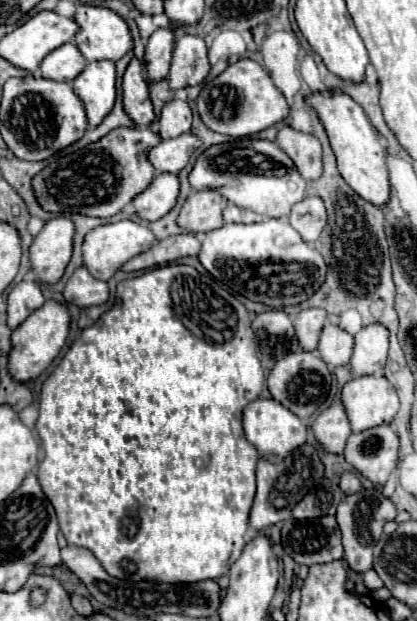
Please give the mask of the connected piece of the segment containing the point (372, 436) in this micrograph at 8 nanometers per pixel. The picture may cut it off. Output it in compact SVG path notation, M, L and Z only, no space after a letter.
M389 424L355 432L349 436L343 456L373 484L383 486L389 474L397 468L399 436Z

